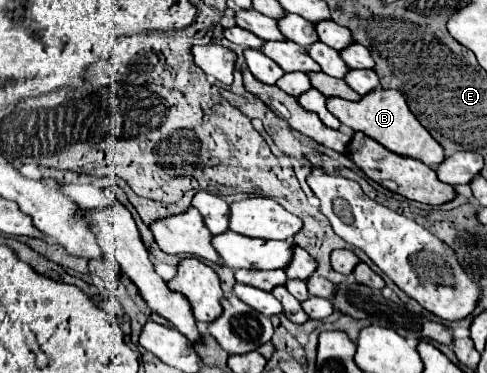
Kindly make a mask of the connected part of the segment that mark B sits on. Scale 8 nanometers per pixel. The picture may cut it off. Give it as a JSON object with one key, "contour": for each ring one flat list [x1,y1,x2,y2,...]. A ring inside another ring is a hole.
{"contour":[[376,89,374,93,368,93,366,97,362,97,362,101,346,101,340,97,330,97,326,103,328,103,330,113,338,117,342,125,350,127,352,131,362,131,364,135,372,137,374,141,378,141,392,153,418,159,430,167,438,167,444,161,444,149,412,115,412,111,406,105,404,95,398,91]]}

